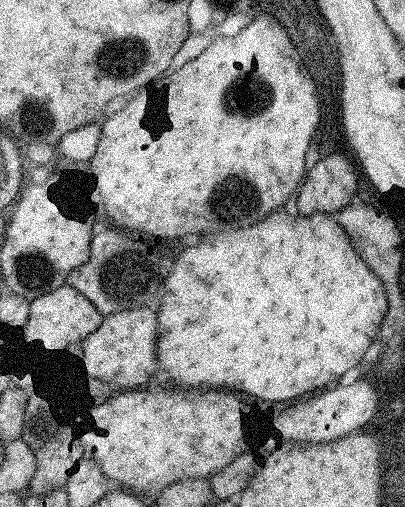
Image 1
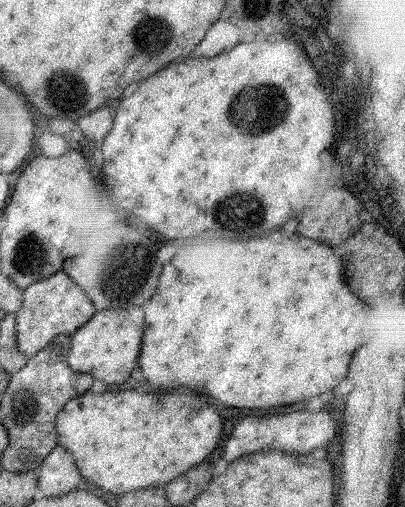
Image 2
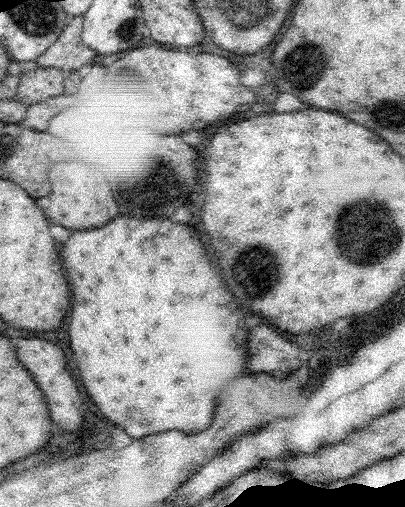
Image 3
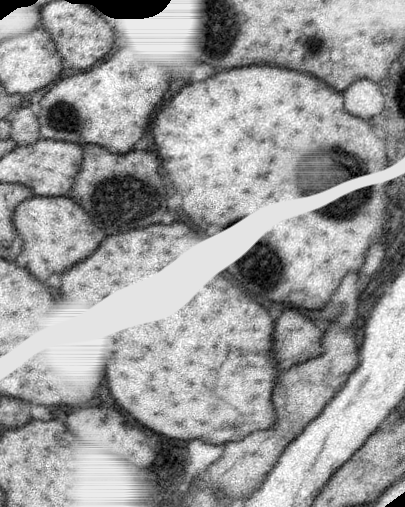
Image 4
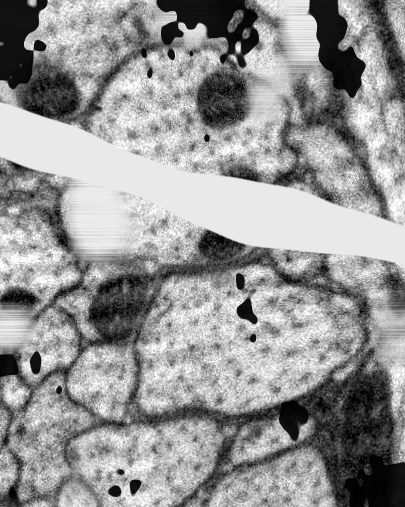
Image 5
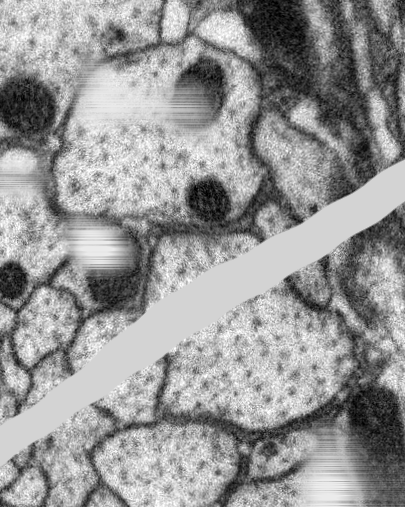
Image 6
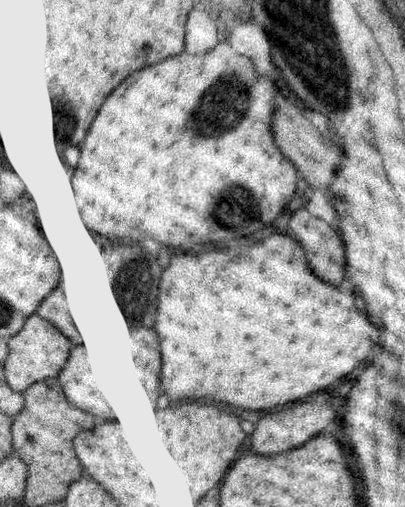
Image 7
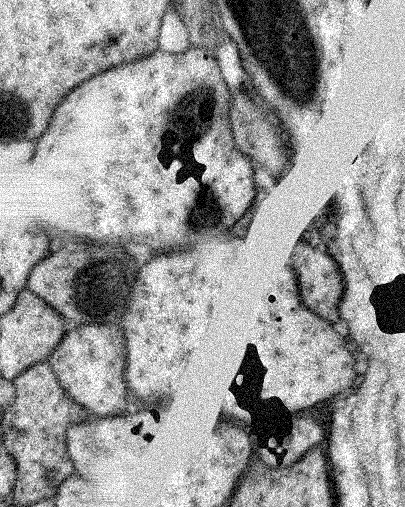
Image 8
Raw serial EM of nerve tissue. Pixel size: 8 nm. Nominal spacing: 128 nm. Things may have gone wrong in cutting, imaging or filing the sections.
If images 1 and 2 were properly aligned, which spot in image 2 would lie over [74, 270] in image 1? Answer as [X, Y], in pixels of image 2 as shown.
[76, 256]

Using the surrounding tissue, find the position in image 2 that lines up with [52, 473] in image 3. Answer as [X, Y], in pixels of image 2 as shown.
[351, 466]

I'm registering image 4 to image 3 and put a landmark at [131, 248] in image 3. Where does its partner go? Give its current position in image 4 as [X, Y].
[135, 257]

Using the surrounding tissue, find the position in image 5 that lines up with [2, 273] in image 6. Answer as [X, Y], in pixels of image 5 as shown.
[8, 297]

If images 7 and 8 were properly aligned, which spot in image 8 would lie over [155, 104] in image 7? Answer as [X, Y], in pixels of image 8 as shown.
[133, 100]

